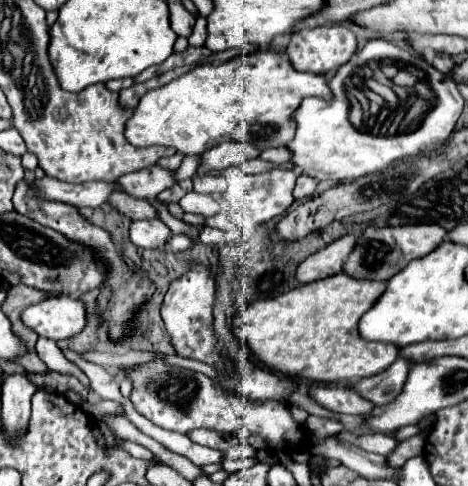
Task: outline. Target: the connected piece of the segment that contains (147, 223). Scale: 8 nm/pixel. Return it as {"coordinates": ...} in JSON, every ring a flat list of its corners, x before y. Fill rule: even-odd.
{"coordinates":[[134,220,130,224,130,240,140,248,164,248,170,240,172,230,160,220]]}

